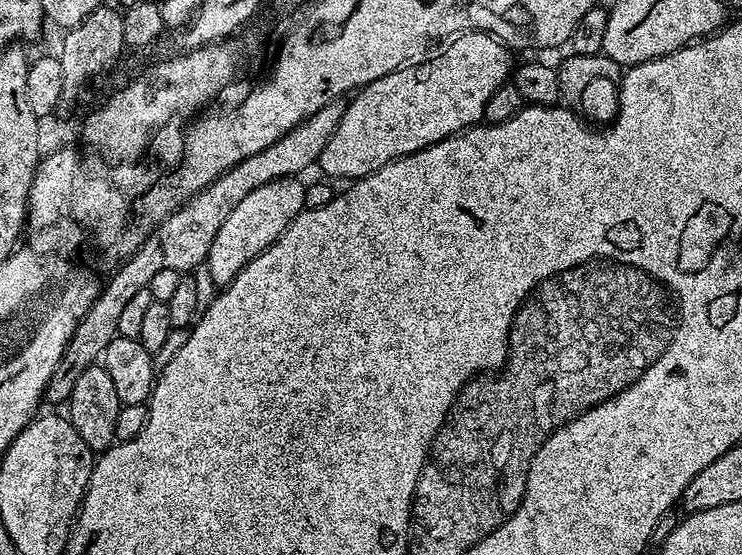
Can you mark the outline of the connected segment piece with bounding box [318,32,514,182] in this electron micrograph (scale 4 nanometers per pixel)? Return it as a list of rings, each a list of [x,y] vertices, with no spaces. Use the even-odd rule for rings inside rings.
[[[462,32],[444,47],[448,46],[449,48],[442,49],[440,53],[437,51],[427,62],[421,63],[417,76],[415,67],[402,67],[397,72],[370,82],[347,101],[341,121],[318,161],[318,167],[325,172],[321,172],[325,177],[333,181],[358,181],[400,156],[414,154],[483,121],[490,94],[494,94],[494,90],[498,90],[498,86],[502,86],[511,77],[514,67],[513,53],[508,45],[486,32]]]

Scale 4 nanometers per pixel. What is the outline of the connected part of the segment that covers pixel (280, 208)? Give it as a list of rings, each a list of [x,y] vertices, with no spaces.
[[[283,176],[274,182],[266,182],[266,186],[258,186],[230,210],[226,222],[218,234],[214,234],[214,242],[210,242],[210,254],[206,261],[208,276],[216,283],[223,286],[234,282],[234,278],[258,254],[262,254],[277,240],[283,232],[292,225],[298,213],[303,212],[305,181],[296,176]]]

